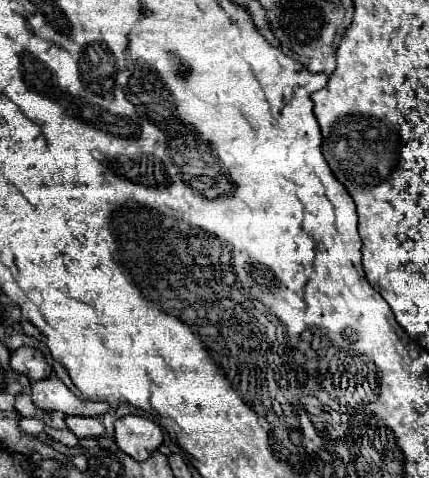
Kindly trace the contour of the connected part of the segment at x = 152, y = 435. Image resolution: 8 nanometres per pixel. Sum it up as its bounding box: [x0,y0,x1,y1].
[114,415,162,461]

